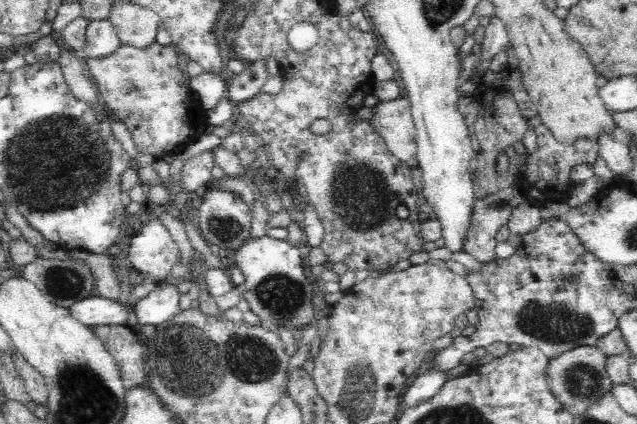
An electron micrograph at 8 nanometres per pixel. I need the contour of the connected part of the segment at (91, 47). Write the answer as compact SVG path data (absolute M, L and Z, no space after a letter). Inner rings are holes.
M107 18L89 21L85 37L86 44L80 55L86 58L108 56L121 45L114 25Z

